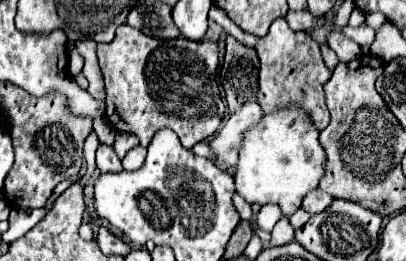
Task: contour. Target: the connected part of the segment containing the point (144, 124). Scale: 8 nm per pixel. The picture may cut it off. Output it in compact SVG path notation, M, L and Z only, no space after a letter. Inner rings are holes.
M120 25L116 29L116 37L112 43L98 43L96 55L104 75L104 91L106 91L104 117L110 121L110 125L116 131L132 133L140 139L142 147L148 147L154 133L170 127L178 135L182 147L186 149L192 149L196 143L216 135L226 111L226 103L220 97L220 89L216 83L216 69L220 63L216 43L190 41L184 37L172 39L172 41L160 41L128 25Z

